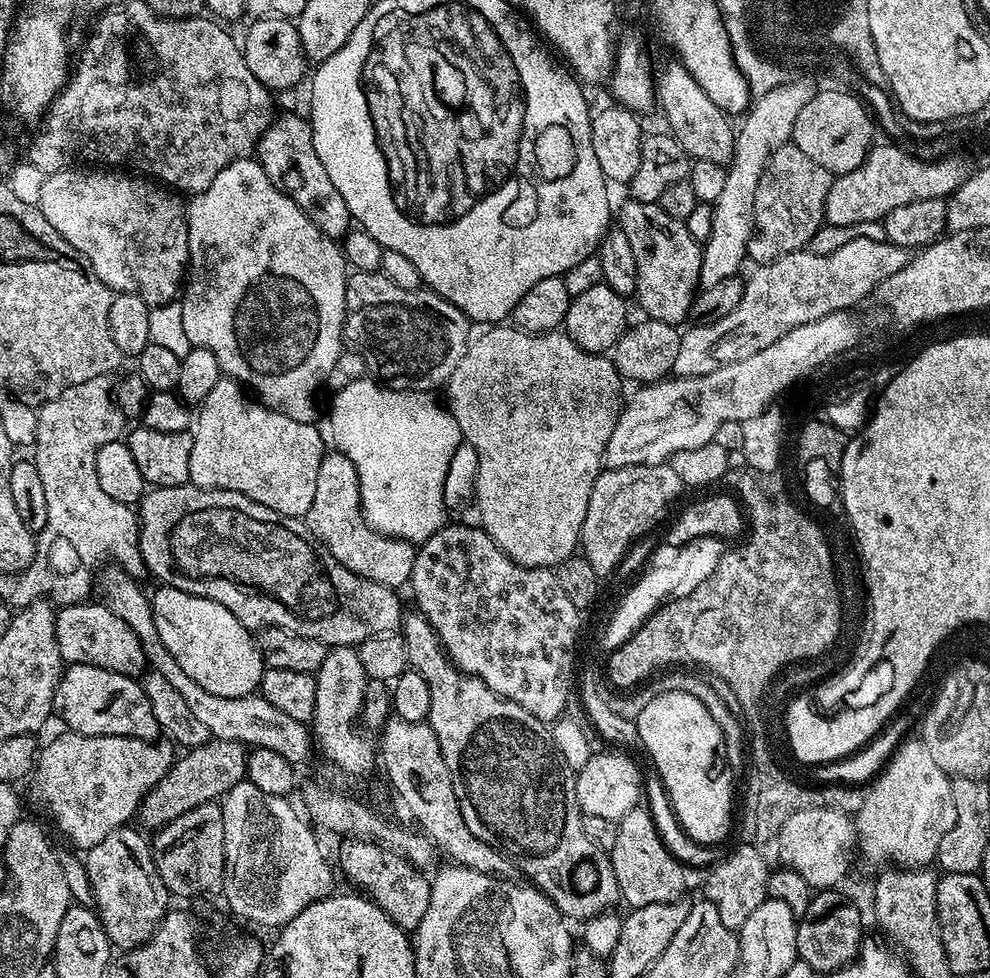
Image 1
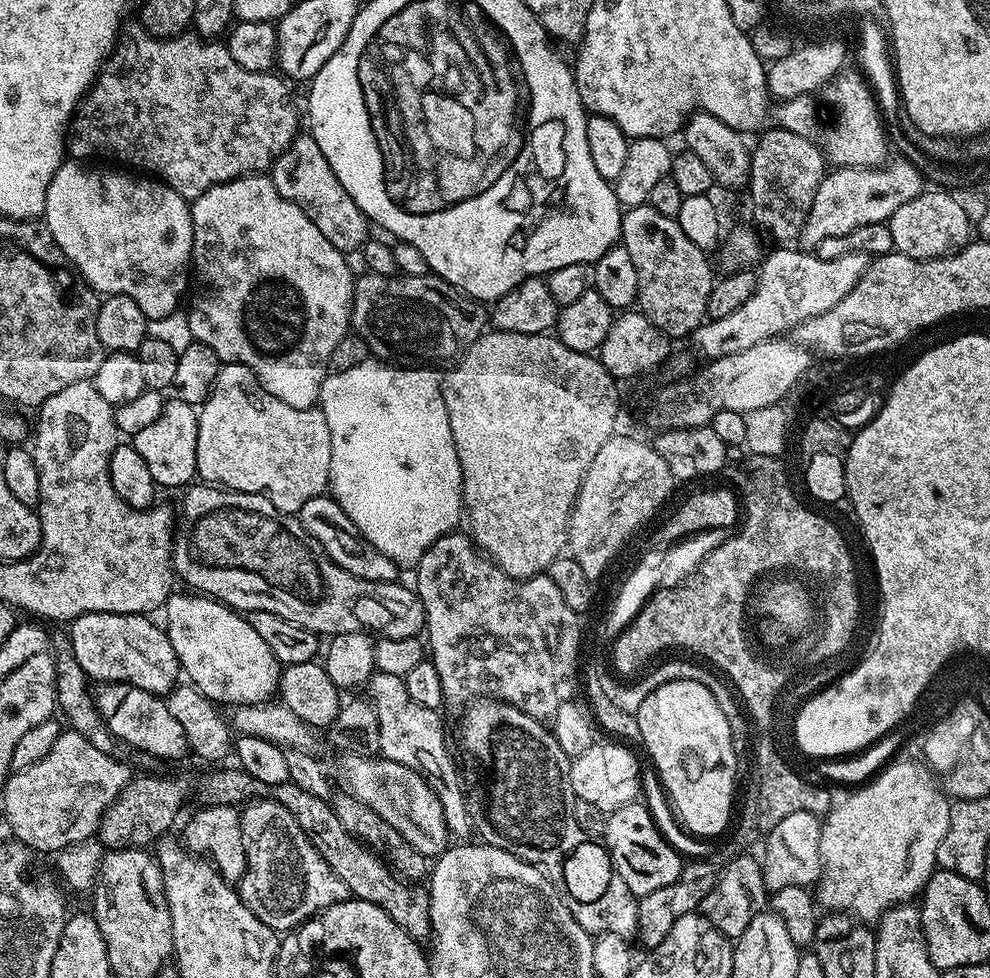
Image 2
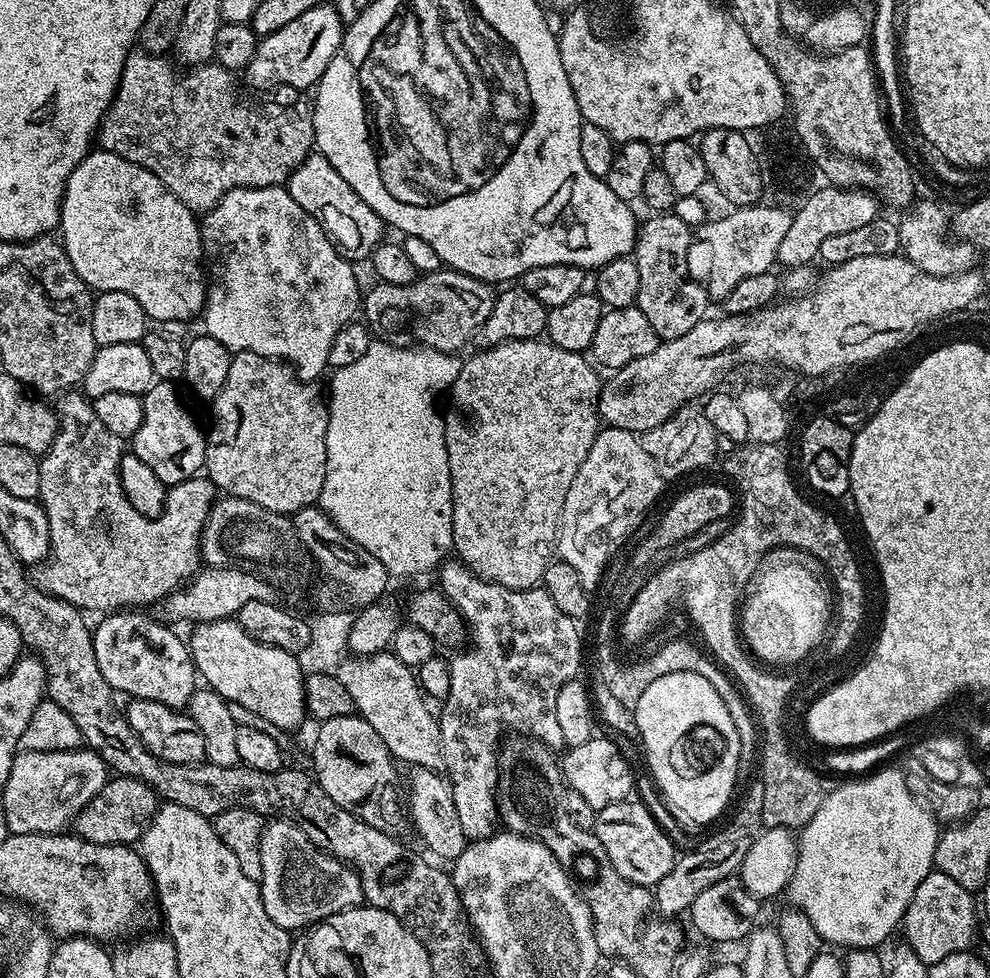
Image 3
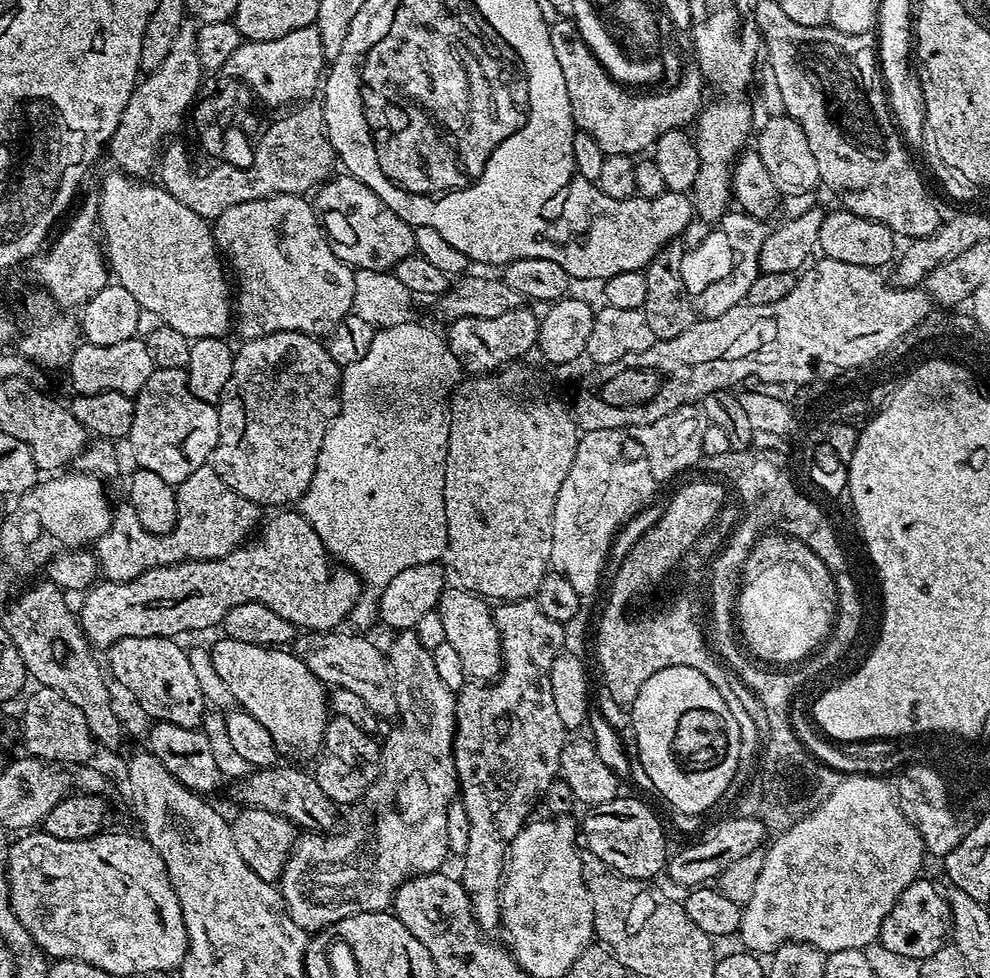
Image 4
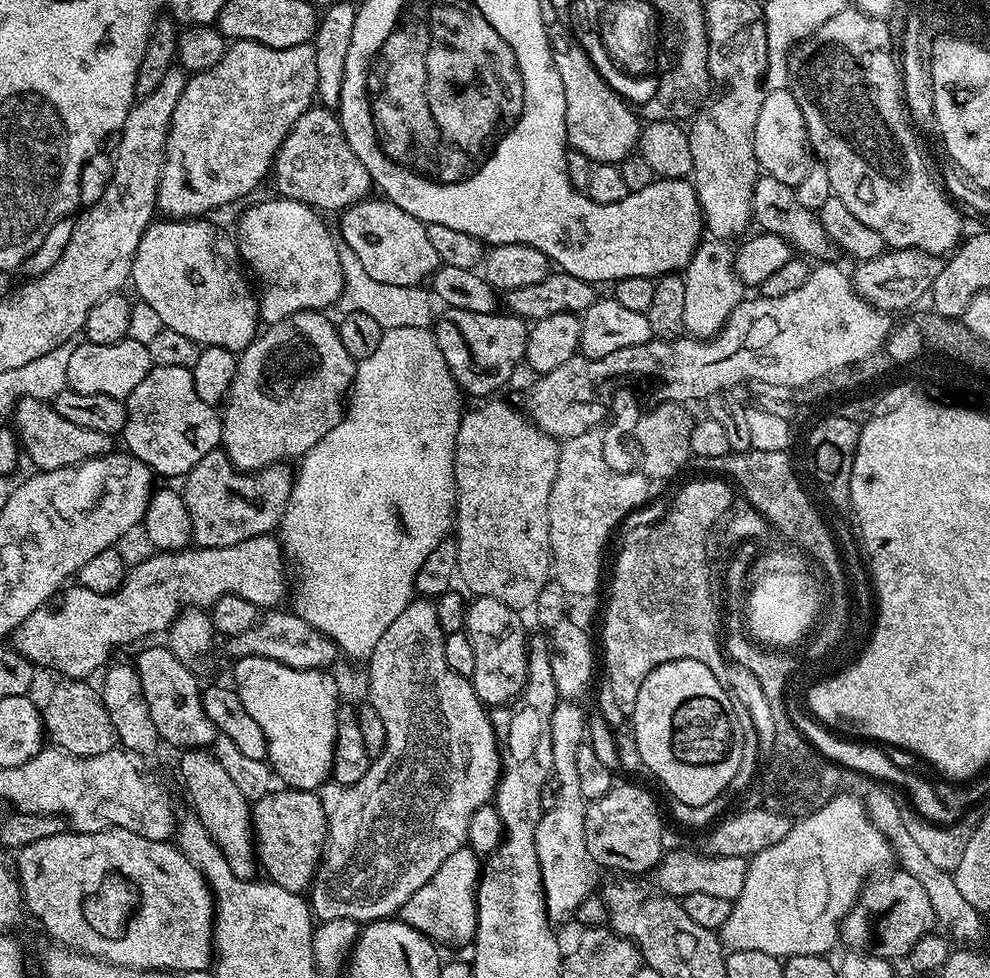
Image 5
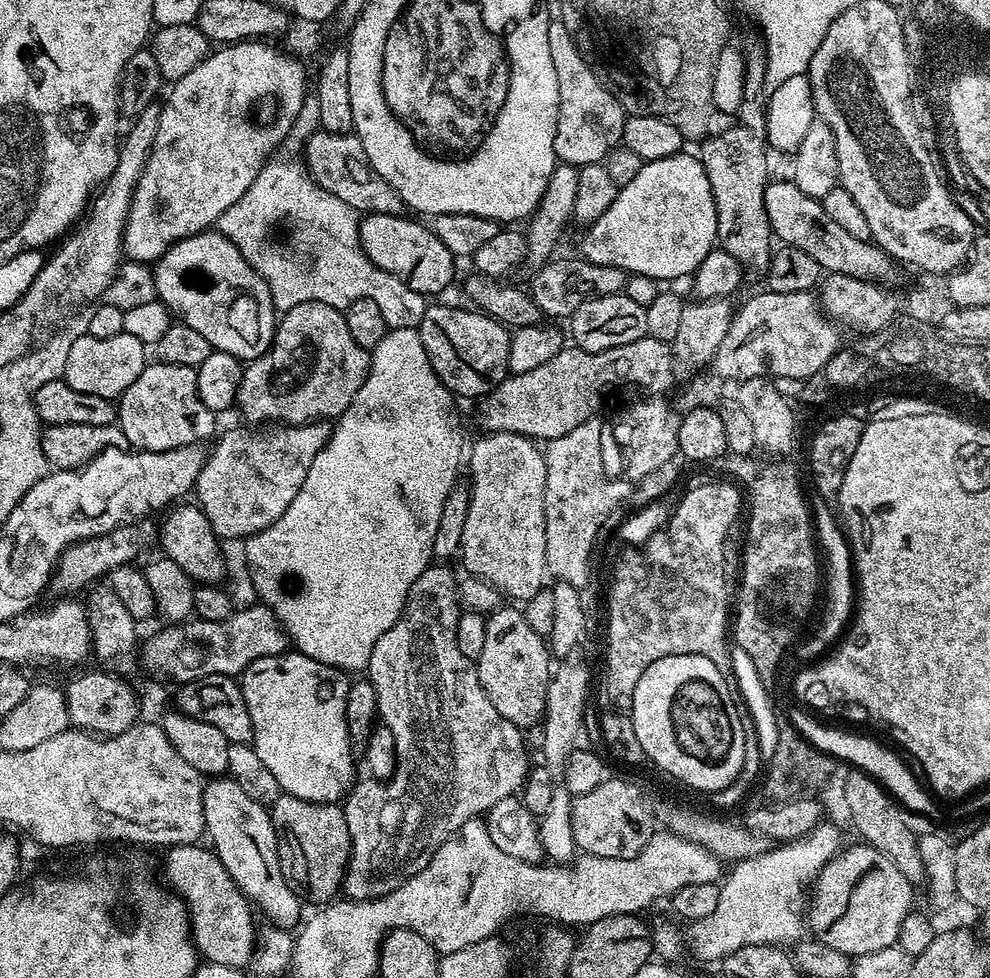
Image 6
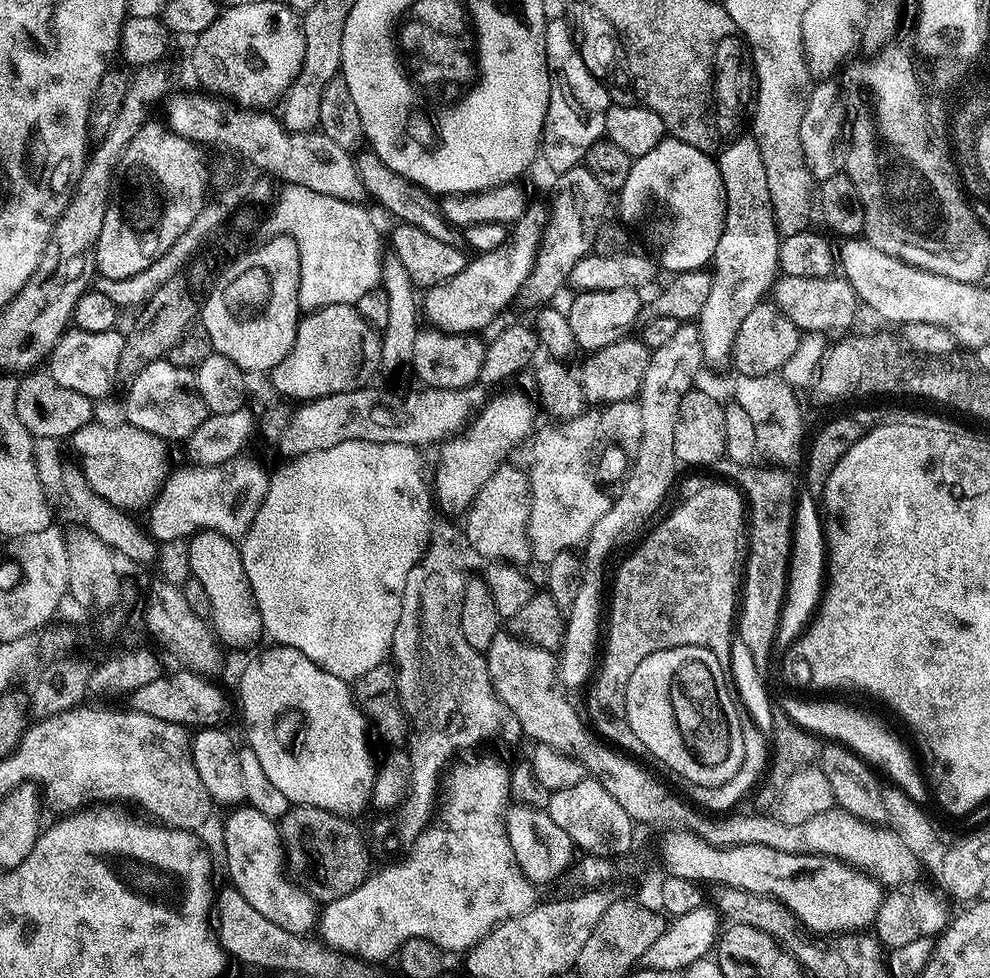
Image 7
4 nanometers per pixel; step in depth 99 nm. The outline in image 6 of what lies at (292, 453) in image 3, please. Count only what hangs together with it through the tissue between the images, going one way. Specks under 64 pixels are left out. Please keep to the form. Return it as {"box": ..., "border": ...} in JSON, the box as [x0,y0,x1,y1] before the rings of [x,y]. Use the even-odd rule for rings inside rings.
{"box":[236,300,369,426],"border":[[[313,300],[310,302],[302,302],[279,317],[276,325],[276,334],[272,339],[272,345],[266,350],[266,354],[262,354],[258,359],[251,361],[245,367],[244,377],[242,378],[240,389],[236,395],[236,404],[238,405],[238,409],[240,408],[241,414],[250,423],[256,424],[252,426],[291,426],[293,424],[310,424],[313,422],[332,422],[343,416],[344,411],[352,405],[354,398],[358,394],[358,390],[362,386],[362,382],[368,376],[369,367],[369,349],[358,346],[358,342],[354,342],[354,337],[350,335],[350,326],[346,326],[346,318],[341,309],[335,308],[334,306],[326,306],[326,302],[314,302]]]}

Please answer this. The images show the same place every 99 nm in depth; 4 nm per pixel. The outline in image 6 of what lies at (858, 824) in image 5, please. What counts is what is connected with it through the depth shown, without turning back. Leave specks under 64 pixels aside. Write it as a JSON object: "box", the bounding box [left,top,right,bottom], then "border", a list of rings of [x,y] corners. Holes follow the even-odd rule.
{"box":[686,822,842,962],"border":[[[821,822],[816,825],[812,831],[807,832],[801,840],[791,840],[789,842],[783,843],[781,846],[773,847],[767,852],[758,854],[754,858],[746,858],[745,860],[737,860],[731,865],[732,873],[727,876],[723,883],[720,884],[720,897],[718,898],[718,907],[709,914],[707,918],[702,918],[701,920],[691,921],[690,927],[692,929],[687,929],[686,932],[686,944],[700,960],[716,960],[716,962],[723,962],[730,954],[734,954],[734,950],[742,950],[742,946],[758,946],[759,944],[775,944],[777,946],[792,946],[797,943],[804,935],[804,928],[806,932],[806,896],[804,900],[804,891],[809,891],[810,885],[819,877],[820,871],[831,862],[834,857],[841,851],[842,843],[840,844],[840,832],[832,824],[827,824],[827,822]]]}

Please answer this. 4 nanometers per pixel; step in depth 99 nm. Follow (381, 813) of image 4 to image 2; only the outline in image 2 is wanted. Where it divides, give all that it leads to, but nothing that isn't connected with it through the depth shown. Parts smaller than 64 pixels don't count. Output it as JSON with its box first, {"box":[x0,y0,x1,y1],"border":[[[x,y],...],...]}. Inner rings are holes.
{"box":[238,798,346,934],"border":[[[257,798],[243,805],[240,829],[246,850],[246,870],[238,881],[238,891],[245,906],[266,922],[266,926],[284,934],[331,904],[340,903],[346,892],[344,884],[329,873],[328,863],[279,802]]]}

